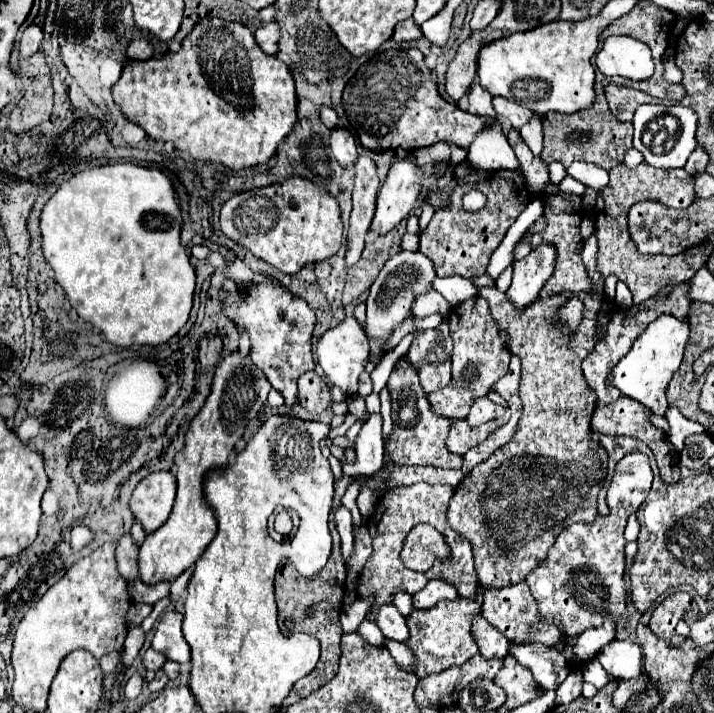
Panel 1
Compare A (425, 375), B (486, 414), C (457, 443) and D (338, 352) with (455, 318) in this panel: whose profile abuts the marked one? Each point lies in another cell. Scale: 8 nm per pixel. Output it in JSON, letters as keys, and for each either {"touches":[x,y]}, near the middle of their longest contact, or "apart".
{"A":{"touches":[450,358]},"B":{"touches":[473,402]},"C":{"touches":[458,418]},"D":"apart"}

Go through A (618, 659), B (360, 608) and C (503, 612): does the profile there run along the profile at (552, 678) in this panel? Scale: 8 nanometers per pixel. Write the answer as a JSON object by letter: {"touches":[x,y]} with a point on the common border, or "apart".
{"A":"apart","B":"apart","C":{"touches":[531,641]}}

